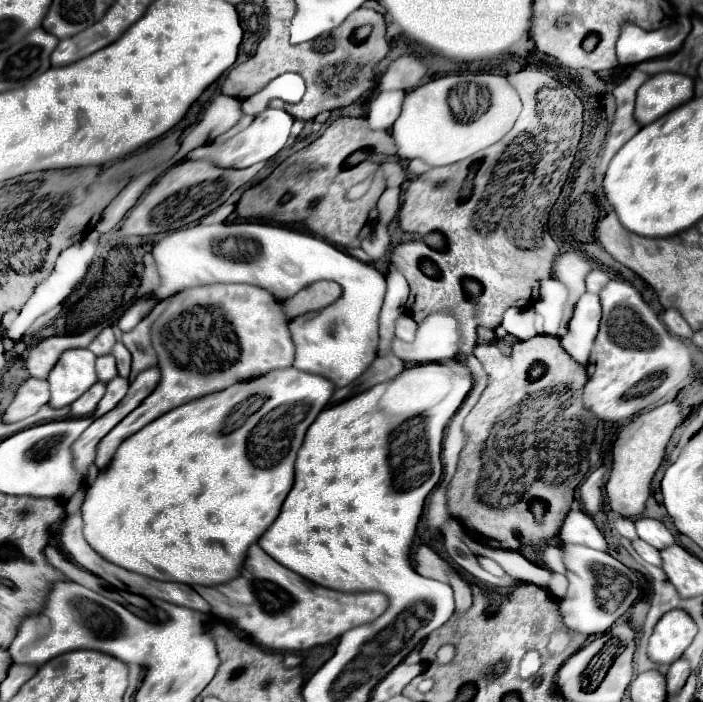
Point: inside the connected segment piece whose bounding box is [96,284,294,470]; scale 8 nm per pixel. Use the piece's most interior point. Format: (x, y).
(210, 337)

